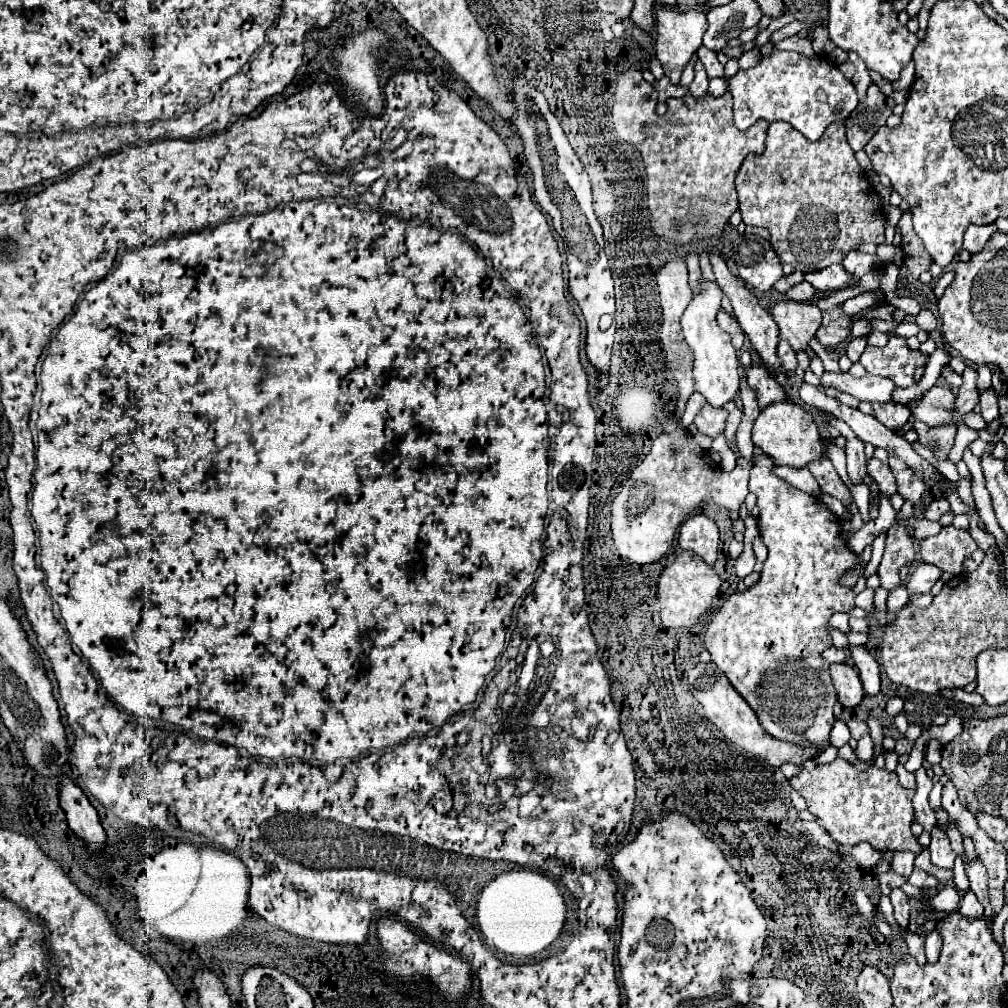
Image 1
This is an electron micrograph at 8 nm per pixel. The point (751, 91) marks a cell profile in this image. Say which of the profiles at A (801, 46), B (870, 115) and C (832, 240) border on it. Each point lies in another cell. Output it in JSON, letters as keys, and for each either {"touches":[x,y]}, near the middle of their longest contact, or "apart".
{"A":{"touches":[795,51]},"B":{"touches":[851,113]},"C":{"touches":[800,131]}}

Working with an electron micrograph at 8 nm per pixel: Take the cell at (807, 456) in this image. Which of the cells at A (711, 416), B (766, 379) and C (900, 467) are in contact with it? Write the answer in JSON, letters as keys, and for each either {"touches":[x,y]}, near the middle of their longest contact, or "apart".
{"A":"apart","B":{"touches":[773,403]},"C":"apart"}

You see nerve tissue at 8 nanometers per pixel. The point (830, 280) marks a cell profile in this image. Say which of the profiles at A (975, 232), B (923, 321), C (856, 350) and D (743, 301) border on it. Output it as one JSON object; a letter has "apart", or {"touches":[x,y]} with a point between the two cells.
{"A":"apart","B":"apart","C":"apart","D":"apart"}

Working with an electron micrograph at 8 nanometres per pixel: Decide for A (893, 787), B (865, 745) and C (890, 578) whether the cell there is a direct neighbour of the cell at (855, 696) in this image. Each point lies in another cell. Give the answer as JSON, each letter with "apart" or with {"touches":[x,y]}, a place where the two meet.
{"A":"apart","B":"apart","C":"apart"}

